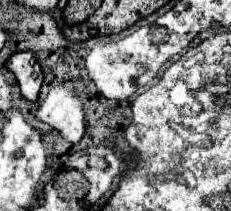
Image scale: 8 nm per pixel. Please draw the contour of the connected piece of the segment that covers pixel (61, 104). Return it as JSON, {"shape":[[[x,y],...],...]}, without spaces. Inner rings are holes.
{"shape":[[[56,85],[50,89],[48,97],[36,111],[36,119],[48,123],[54,131],[60,133],[62,139],[70,143],[78,143],[86,131],[82,99],[78,99],[64,85]]]}

